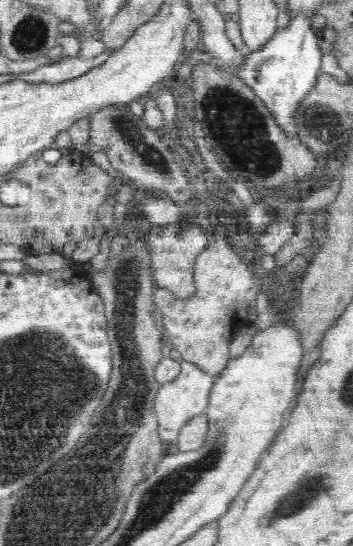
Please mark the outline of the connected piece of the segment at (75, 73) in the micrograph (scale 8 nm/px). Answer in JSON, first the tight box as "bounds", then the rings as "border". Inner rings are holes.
{"bounds":[21,52,107,87],"border":[[[104,52],[92,60],[80,60],[79,57],[57,59],[37,68],[34,72],[25,73],[21,79],[33,87],[60,86],[86,76],[95,68],[102,66],[107,59]]]}

